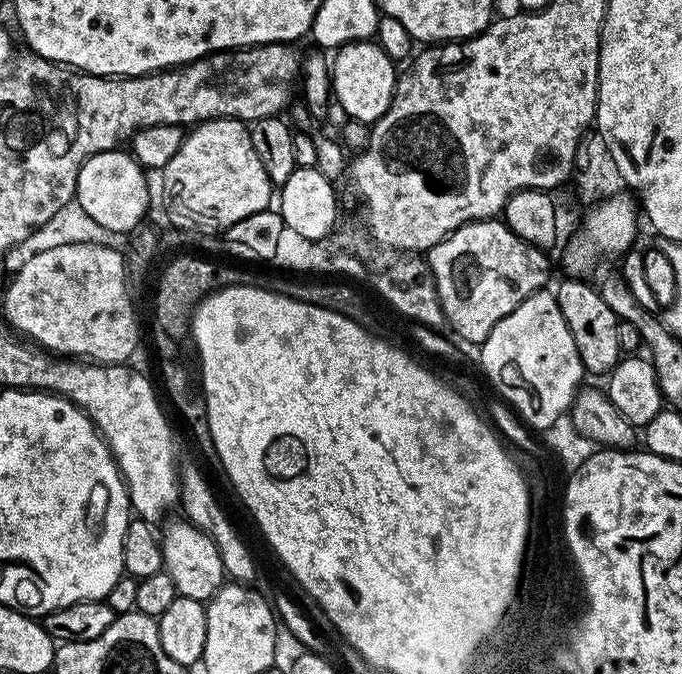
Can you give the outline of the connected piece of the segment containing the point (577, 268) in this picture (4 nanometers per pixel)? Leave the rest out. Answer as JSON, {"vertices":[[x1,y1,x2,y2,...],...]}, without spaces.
{"vertices":[[626,192,603,197,585,212,587,214,583,222,569,240,562,258,564,274,571,279,587,279,588,268,596,265,598,260,626,254,633,247,640,219,635,197]]}

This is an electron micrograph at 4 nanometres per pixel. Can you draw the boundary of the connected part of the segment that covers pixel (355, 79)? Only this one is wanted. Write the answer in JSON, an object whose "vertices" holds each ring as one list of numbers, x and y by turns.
{"vertices":[[356,40,341,43,336,48,336,57,330,60,330,79,335,103,340,103,344,116,349,120,361,120,369,126,376,123,392,101,398,79,397,65,380,49,379,43,369,40]]}

